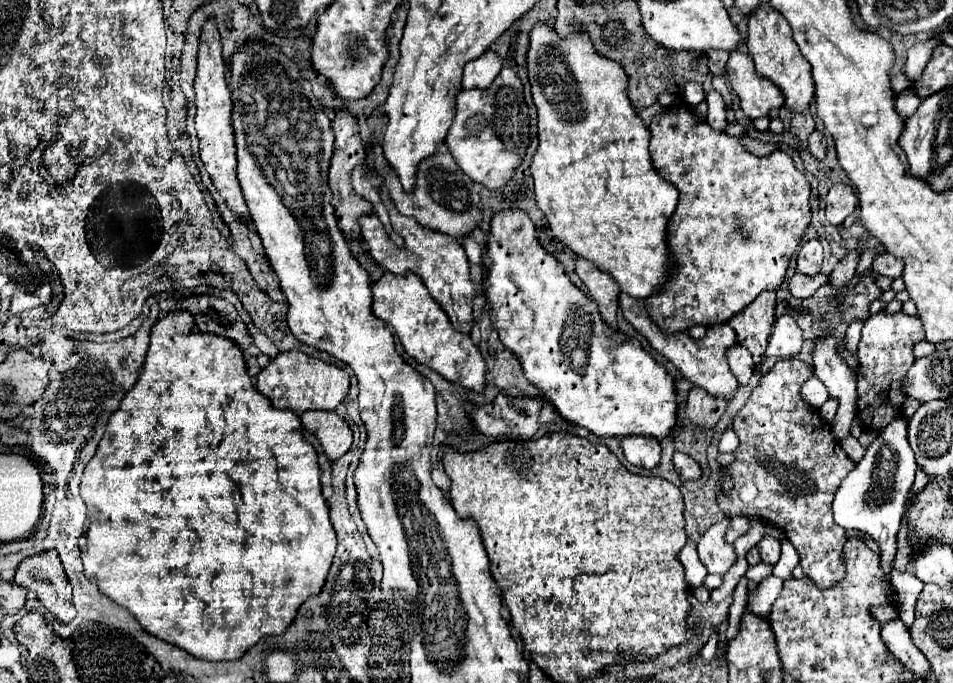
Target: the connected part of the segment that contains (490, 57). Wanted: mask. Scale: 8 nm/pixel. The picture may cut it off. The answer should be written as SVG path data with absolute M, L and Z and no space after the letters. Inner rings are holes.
M488 50L480 58L466 64L462 88L464 90L470 90L470 88L484 90L492 84L492 80L500 74L500 70L502 70L502 60L498 58L494 50Z

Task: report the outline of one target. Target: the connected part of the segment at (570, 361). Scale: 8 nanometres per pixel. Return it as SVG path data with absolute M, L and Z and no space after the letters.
M522 210L496 214L492 218L486 250L492 260L492 268L484 280L492 324L498 330L502 344L518 356L530 384L550 398L558 414L600 438L636 434L652 436L656 440L666 438L676 426L678 402L674 378L662 364L644 352L640 342L616 342L616 332L602 320L598 306L568 280L562 264L538 244L536 228L528 214Z

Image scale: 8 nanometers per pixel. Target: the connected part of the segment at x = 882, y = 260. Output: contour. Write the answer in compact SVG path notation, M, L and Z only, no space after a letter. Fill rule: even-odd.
M882 254L876 256L876 260L872 262L872 272L880 274L880 276L888 276L888 278L900 278L904 270L904 262L892 254Z

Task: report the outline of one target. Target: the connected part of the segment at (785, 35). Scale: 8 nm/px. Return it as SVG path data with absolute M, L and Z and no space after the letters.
M760 4L752 16L748 16L748 40L746 40L748 52L754 58L756 72L768 80L772 80L786 98L786 108L802 112L808 108L810 100L814 98L814 80L812 80L812 68L806 62L806 58L800 54L798 44L792 40L792 28L780 12L776 12L770 4Z

